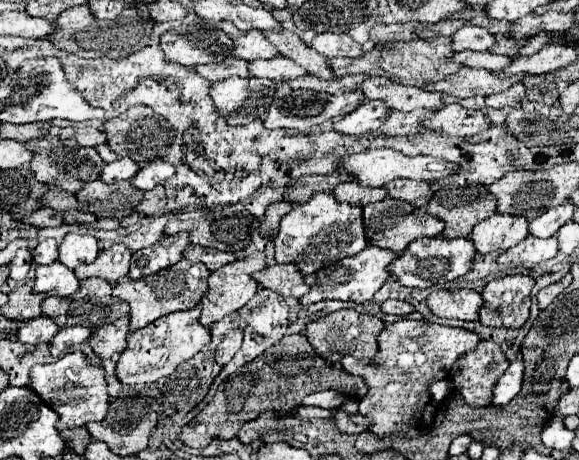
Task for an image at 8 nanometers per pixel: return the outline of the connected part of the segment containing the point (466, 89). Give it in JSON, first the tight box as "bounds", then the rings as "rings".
{"bounds":[425,67,525,99],"rings":[[[463,67],[461,71],[457,71],[457,75],[449,75],[445,81],[427,85],[425,89],[441,91],[445,95],[453,95],[453,97],[461,97],[461,99],[463,97],[477,97],[477,95],[487,97],[487,95],[509,89],[513,83],[523,81],[523,77],[525,75],[515,75],[515,77],[509,77],[509,79],[501,79],[493,71],[487,71],[487,69]]]}

